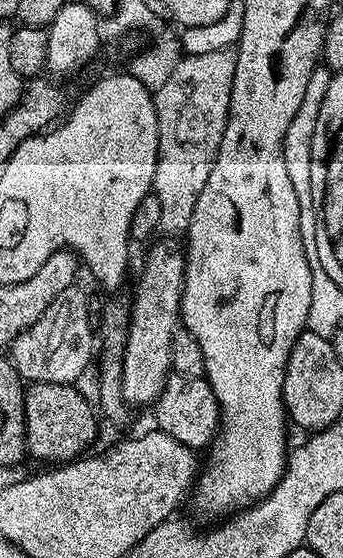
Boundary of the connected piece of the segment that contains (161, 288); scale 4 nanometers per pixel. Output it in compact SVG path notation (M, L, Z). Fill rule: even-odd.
M176 240L157 241L151 247L144 271L136 282L136 300L130 306L128 340L124 345L122 396L129 407L151 407L162 392L172 368L172 341L181 329L180 297L184 291L185 251ZM157 245L157 246L156 246ZM156 246L156 247L155 247Z

